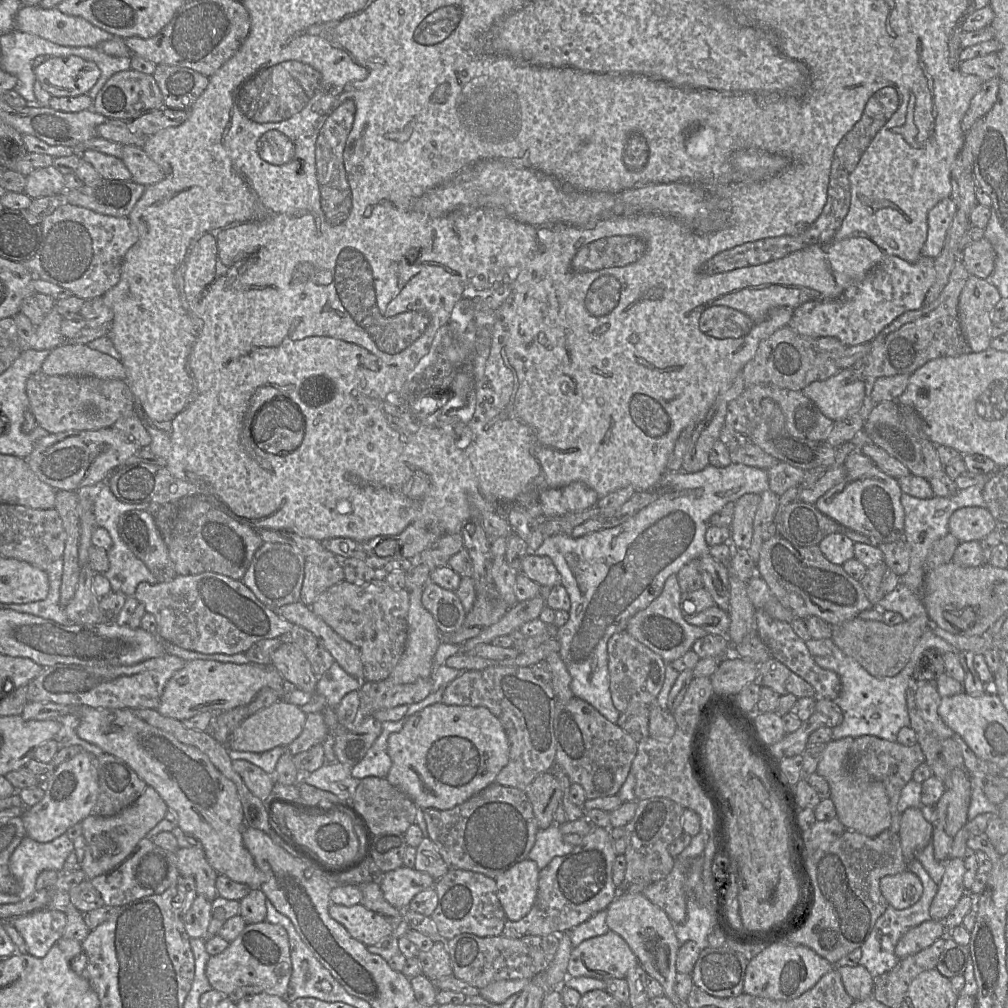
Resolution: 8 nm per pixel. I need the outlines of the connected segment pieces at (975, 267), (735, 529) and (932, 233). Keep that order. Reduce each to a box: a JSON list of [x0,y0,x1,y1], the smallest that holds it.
[[963,236,996,279],[730,494,761,550],[922,197,957,259]]

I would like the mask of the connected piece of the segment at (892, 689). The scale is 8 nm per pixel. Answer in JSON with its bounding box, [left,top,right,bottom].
[815,626,959,742]

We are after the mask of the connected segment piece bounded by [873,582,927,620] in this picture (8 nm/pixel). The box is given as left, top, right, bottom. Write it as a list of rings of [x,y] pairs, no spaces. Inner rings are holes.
[[[900,582],[891,592],[886,594],[875,608],[885,611],[894,611],[909,620],[917,614],[927,613],[922,598],[914,594],[908,587]]]

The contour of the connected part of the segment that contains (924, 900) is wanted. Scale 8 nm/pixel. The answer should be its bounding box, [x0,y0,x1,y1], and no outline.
[859,859,938,979]

